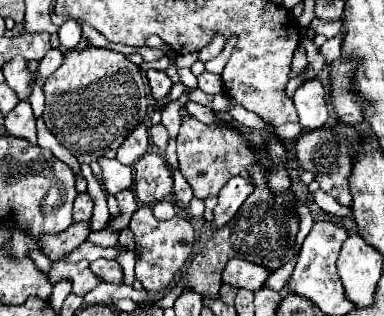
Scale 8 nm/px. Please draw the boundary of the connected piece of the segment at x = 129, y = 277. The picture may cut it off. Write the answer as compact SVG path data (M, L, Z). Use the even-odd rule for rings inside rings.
M127 250L126 255L119 255L116 259L121 265L124 273L124 284L132 286L135 281L135 255L132 250Z

